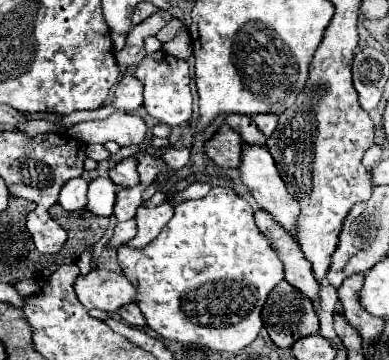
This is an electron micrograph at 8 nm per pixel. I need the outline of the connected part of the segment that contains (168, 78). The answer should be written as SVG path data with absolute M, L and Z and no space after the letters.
M156 51L142 59L142 63L136 67L134 75L140 81L144 81L144 107L152 117L156 117L160 123L166 123L170 127L182 125L190 119L192 93L190 93L190 75L188 75L186 61L176 59L164 51Z

